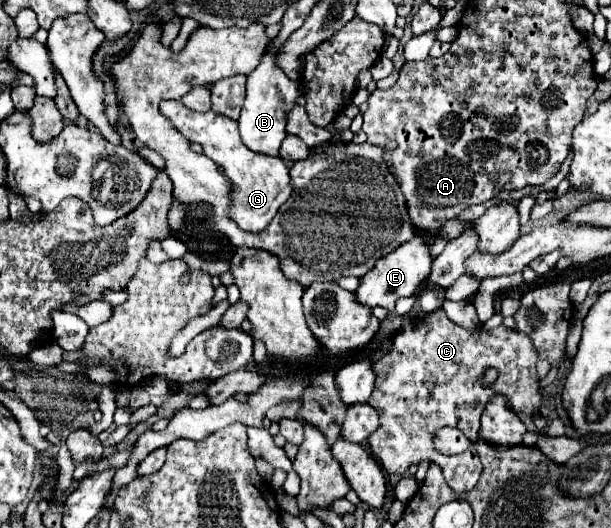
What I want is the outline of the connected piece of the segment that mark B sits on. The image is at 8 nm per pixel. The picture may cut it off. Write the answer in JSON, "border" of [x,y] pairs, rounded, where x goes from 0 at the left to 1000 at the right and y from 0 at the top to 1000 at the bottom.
{"border":[[[447,98],[430,102],[430,117],[404,144],[404,186],[394,208],[391,223],[391,250],[398,261],[398,273],[411,280],[414,288],[453,295],[457,277],[463,269],[466,254],[466,223],[470,212],[483,201],[483,189],[493,174],[493,159],[473,152],[453,125]]]}

